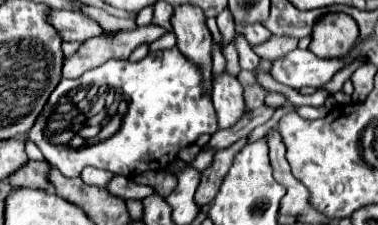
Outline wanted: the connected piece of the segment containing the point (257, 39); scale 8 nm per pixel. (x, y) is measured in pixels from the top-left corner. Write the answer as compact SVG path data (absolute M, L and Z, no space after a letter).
M255 23L255 25L235 25L235 29L247 37L251 47L257 47L257 45L261 45L267 39L273 37L273 33L265 25L259 25L259 23Z

